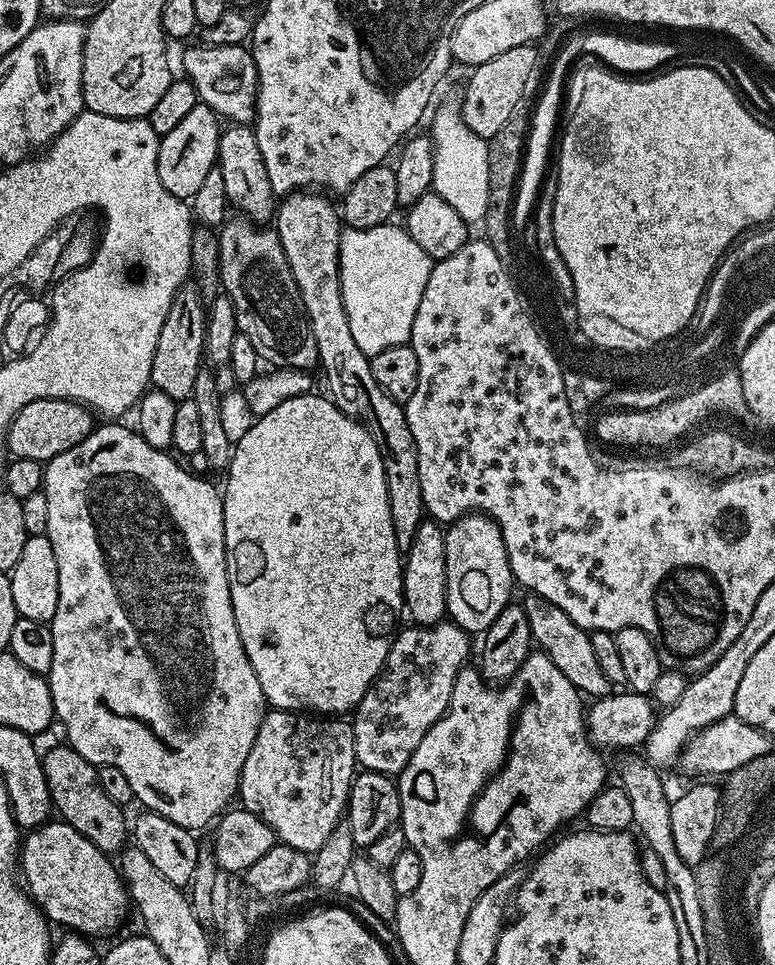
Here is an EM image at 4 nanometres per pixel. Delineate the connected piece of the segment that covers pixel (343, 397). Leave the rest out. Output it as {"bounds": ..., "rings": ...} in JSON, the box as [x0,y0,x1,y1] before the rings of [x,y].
{"bounds":[274,190,426,554],"rings":[[[316,190],[289,192],[279,201],[274,213],[274,227],[282,250],[286,254],[286,262],[290,262],[290,274],[294,274],[294,282],[298,282],[298,294],[302,294],[302,306],[308,315],[310,330],[314,330],[314,342],[318,346],[318,368],[324,371],[324,380],[328,383],[327,395],[332,403],[338,406],[353,420],[359,420],[374,438],[374,446],[378,446],[386,473],[387,497],[390,503],[391,522],[394,525],[395,541],[402,554],[406,554],[417,536],[418,526],[424,522],[426,513],[422,502],[422,488],[418,475],[417,447],[414,434],[410,434],[410,426],[406,422],[404,405],[394,402],[370,370],[370,357],[358,350],[358,342],[354,342],[354,334],[350,334],[350,318],[346,318],[346,310],[342,302],[340,286],[340,234],[342,217],[337,205],[331,204],[327,195]]]}

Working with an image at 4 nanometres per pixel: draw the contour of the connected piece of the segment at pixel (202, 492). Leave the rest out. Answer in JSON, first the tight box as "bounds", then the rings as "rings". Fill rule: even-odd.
{"bounds":[44,422,266,830],"rings":[[[104,422],[101,426],[93,427],[93,430],[85,440],[78,442],[78,446],[70,446],[66,454],[58,454],[55,458],[44,464],[44,486],[46,503],[49,508],[46,510],[46,535],[50,546],[54,546],[54,558],[58,558],[58,610],[54,610],[54,618],[50,621],[50,627],[54,634],[54,662],[50,662],[50,670],[46,677],[52,695],[52,705],[56,711],[55,719],[58,724],[64,727],[66,743],[69,748],[78,750],[82,758],[86,758],[94,765],[118,766],[122,774],[126,774],[130,782],[130,790],[137,801],[144,803],[143,807],[149,812],[157,812],[170,822],[178,822],[178,826],[201,830],[208,823],[211,825],[231,805],[231,800],[237,795],[240,786],[240,775],[242,766],[246,762],[246,754],[250,754],[250,748],[254,746],[254,740],[258,730],[264,721],[266,701],[264,691],[258,682],[258,674],[254,674],[254,666],[250,666],[250,658],[246,658],[246,650],[242,646],[242,638],[238,634],[238,626],[234,618],[234,606],[230,598],[230,582],[228,581],[228,567],[226,566],[226,542],[224,541],[224,497],[219,487],[215,488],[208,480],[200,476],[191,476],[175,455],[169,454],[165,449],[150,446],[150,442],[142,439],[139,432],[131,427],[123,428],[120,422]]]}

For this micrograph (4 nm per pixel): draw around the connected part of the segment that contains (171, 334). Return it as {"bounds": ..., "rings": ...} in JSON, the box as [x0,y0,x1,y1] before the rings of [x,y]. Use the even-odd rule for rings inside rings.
{"bounds":[150,282,206,401],"rings":[[[185,282],[170,306],[170,314],[166,314],[166,322],[162,322],[162,334],[158,334],[158,346],[154,350],[154,362],[150,366],[150,384],[162,394],[170,394],[174,401],[190,400],[194,390],[194,382],[198,378],[198,370],[205,363],[204,359],[204,321],[206,304],[195,283]]]}

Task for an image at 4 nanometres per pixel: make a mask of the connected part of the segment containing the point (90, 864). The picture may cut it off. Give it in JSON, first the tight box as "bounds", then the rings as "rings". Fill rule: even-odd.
{"bounds":[18,822,130,938],"rings":[[[49,822],[31,829],[23,837],[18,868],[24,871],[22,884],[32,901],[53,925],[61,924],[61,929],[97,938],[102,932],[114,931],[128,908],[130,912],[128,889],[113,857],[98,850],[90,838],[82,838],[69,824]]]}

